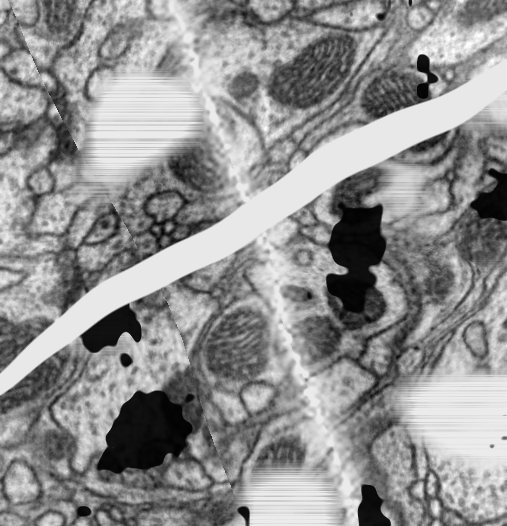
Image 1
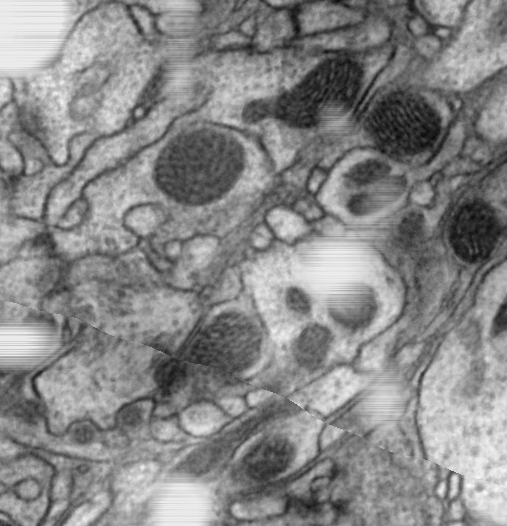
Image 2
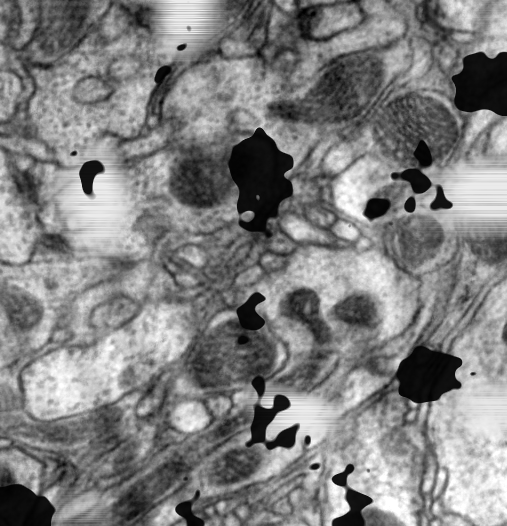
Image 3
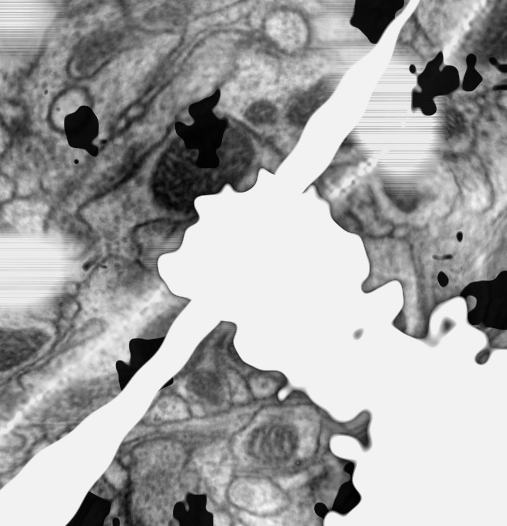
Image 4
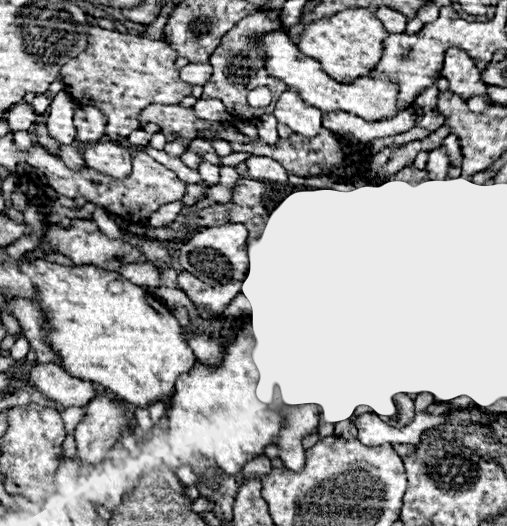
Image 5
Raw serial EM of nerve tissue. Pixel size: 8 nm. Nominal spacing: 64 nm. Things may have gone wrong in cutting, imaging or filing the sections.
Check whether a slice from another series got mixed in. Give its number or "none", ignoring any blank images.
5

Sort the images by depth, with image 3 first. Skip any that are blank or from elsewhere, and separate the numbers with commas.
3, 2, 1, 4

